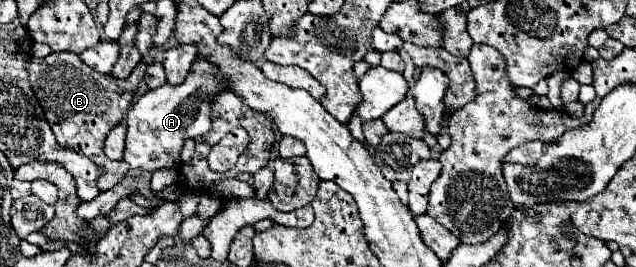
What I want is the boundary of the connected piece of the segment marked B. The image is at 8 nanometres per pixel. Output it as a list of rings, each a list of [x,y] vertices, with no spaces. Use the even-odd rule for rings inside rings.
[[[51,53],[43,59],[31,57],[27,63],[29,83],[33,87],[33,93],[37,95],[37,101],[45,109],[45,119],[49,121],[57,143],[93,159],[99,167],[105,169],[105,173],[97,181],[101,191],[107,191],[121,183],[121,179],[129,171],[129,165],[125,165],[123,161],[111,161],[103,155],[103,141],[107,133],[123,121],[123,115],[131,105],[137,83],[139,79],[143,79],[145,69],[147,67],[139,63],[129,79],[117,81],[111,75],[93,71],[79,59],[79,55],[73,53]]]

